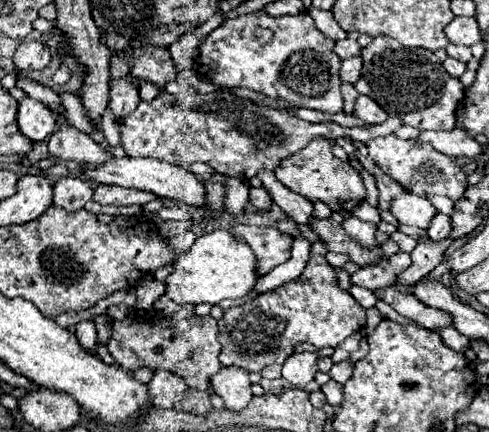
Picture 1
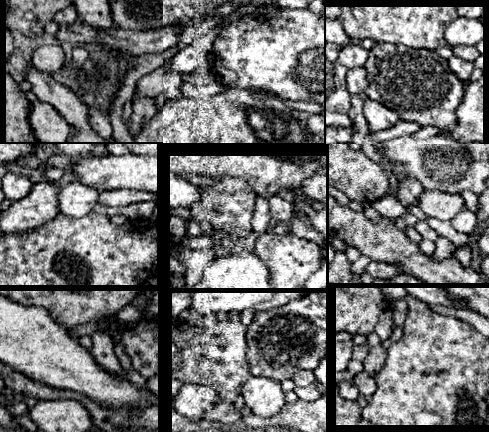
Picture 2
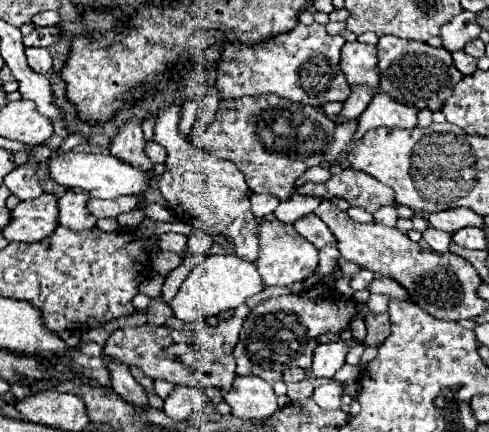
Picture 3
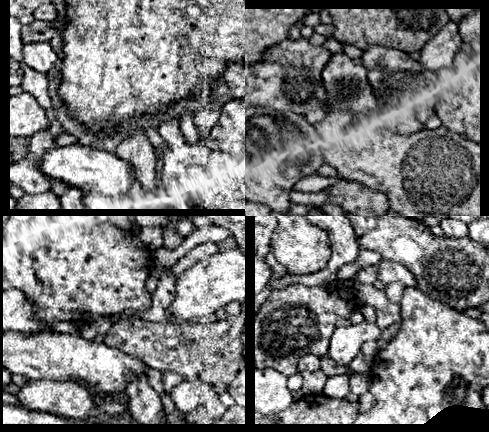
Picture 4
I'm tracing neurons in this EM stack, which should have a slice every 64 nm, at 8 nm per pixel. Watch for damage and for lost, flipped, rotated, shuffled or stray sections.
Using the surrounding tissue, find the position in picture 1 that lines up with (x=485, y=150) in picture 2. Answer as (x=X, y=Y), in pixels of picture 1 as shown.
(x=467, y=163)

